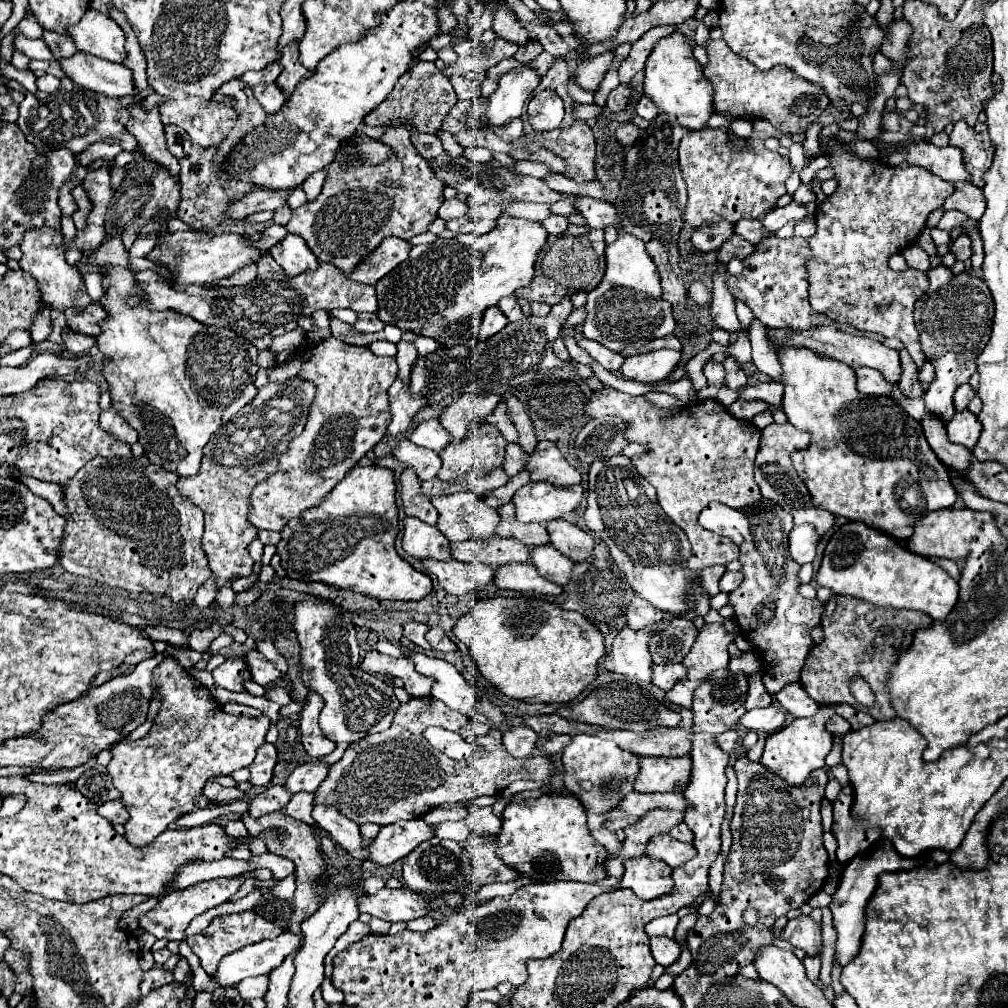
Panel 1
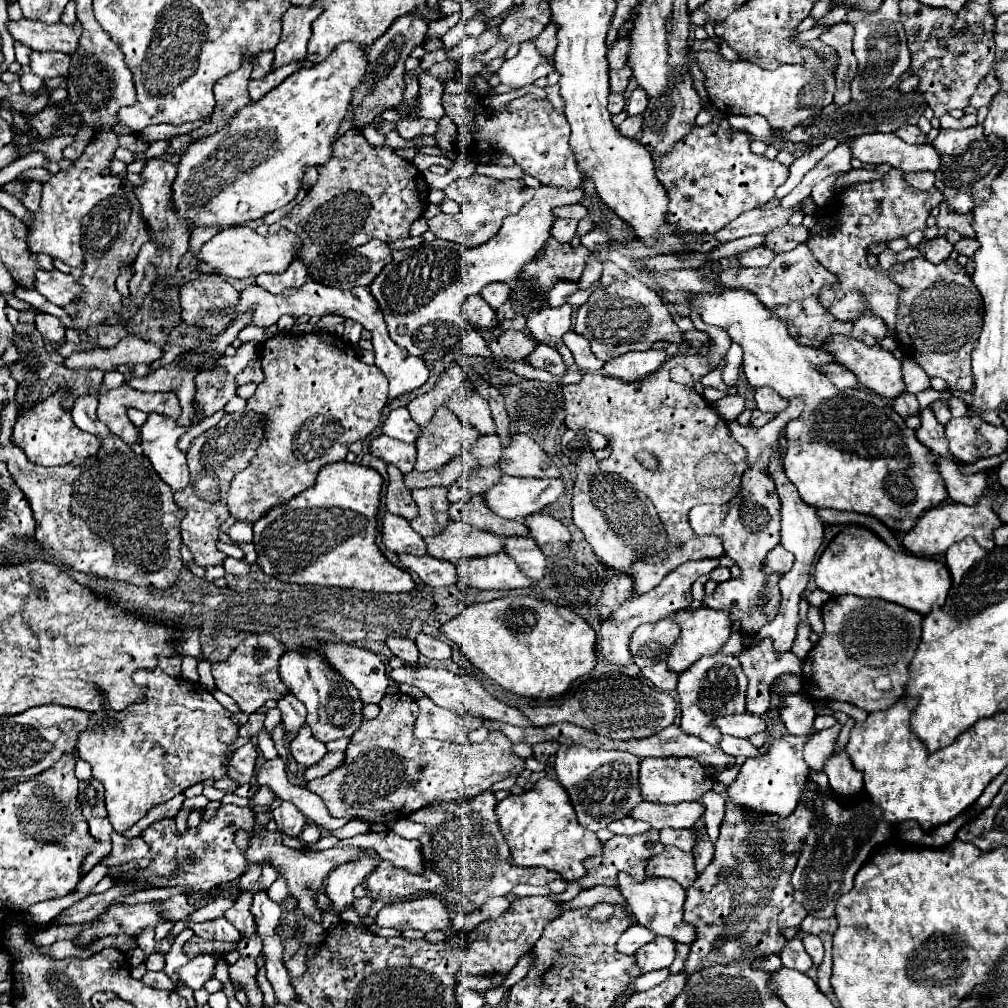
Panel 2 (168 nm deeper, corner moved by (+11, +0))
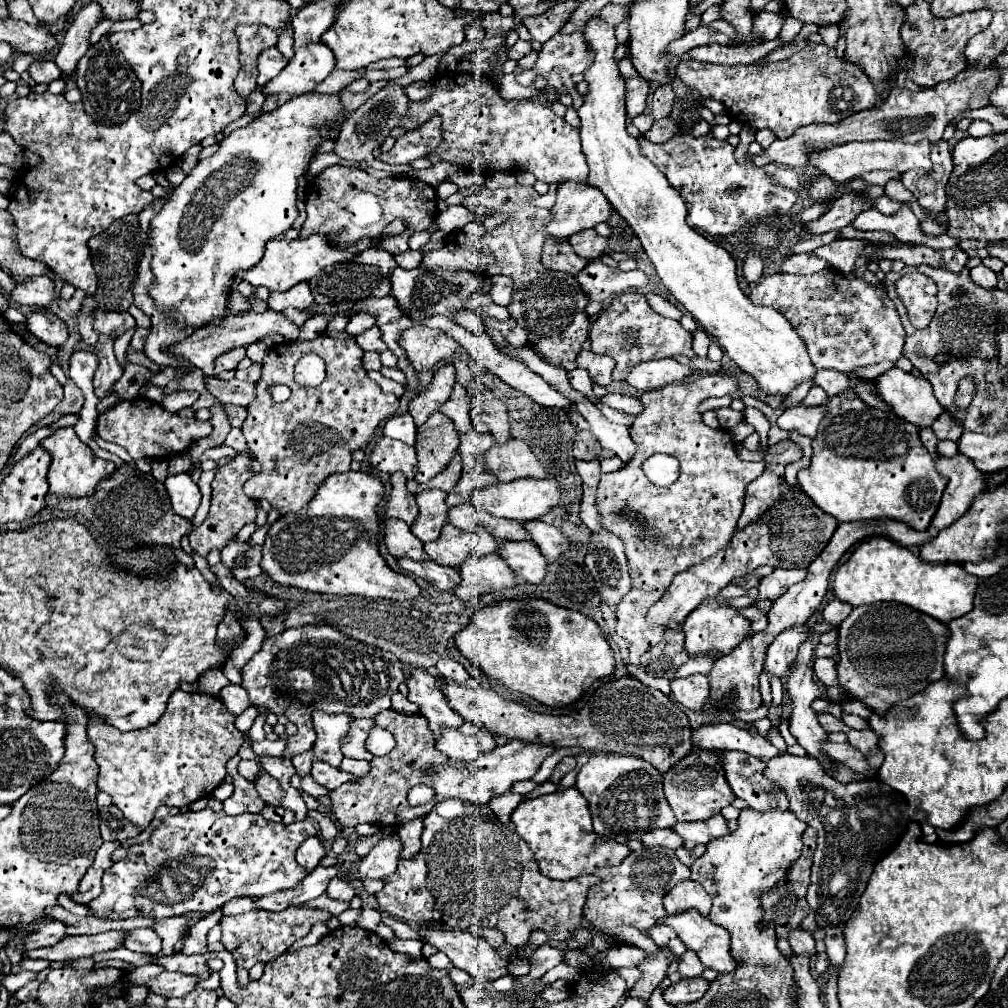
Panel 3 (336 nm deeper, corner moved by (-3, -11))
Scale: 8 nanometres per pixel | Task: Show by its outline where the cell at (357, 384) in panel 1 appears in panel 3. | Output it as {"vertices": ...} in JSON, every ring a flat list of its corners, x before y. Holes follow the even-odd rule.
{"vertices":[[319,335,317,339,313,339,309,343,289,341,289,343,279,343,279,345,271,347,271,351,265,355,265,359,261,363,261,377,255,383,255,399,247,405,249,415,241,427,251,455,261,463,261,473,253,475,243,487,243,491,251,499,267,499,271,503,271,507,279,509,281,515,299,511,303,505,307,505,311,501,317,487,323,483,323,479,327,475,349,471,351,451,363,447,375,433,377,425,383,419,387,419,391,413,395,413,395,409,399,407,399,399,393,393,383,393,381,387,367,377,367,373,361,365,361,357,363,357,363,349,355,343,353,335,349,335,347,339,331,339,327,335],[309,351,317,353,325,361,327,377,321,385,303,389,293,379,293,367],[269,383,287,385,291,389,291,397,285,403,275,403,271,399,271,395,267,393]]}

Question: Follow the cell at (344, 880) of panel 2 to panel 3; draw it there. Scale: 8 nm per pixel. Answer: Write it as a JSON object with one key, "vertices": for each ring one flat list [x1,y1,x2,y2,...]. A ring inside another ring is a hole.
{"vertices":[[381,837,379,843,361,859,359,865,359,879,385,879,397,869,401,839,395,837]]}

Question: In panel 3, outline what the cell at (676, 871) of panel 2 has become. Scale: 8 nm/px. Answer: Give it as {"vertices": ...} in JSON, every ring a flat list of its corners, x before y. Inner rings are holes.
{"vertices":[[683,881,683,883,675,885,665,895,663,905,665,905,667,915,677,915,677,913,683,913,687,909,695,909,703,917,707,917,709,909,711,909,711,897,707,895,707,891,699,883]]}

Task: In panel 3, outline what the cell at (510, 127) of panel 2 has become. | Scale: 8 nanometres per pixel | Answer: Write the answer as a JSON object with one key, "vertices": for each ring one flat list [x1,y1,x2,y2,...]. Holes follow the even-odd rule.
{"vertices":[[441,73,435,77,433,93,421,101,411,103,407,115,399,121,405,131,415,131,433,115,441,115,441,143,427,159,435,165,439,161,467,167,479,173,495,171,529,171,539,181,563,183,585,181,589,167,581,151,579,131,571,127,563,117,557,117,549,103,559,99,559,93,545,85,539,95,531,99,507,101,495,89,495,83,487,75,473,73]]}

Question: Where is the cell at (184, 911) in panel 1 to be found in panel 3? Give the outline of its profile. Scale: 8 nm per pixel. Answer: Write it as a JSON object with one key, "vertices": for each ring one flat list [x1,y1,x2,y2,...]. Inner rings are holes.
{"vertices":[[109,931,99,935,77,935,65,937,51,947,41,947,33,951,23,951,23,959,47,959,47,961,67,961,91,957,93,953,113,951,123,947,123,931]]}

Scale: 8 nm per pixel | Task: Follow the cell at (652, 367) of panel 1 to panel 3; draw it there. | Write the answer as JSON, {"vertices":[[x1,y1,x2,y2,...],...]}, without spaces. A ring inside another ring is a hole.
{"vertices":[[655,359,655,361,639,363,639,367,635,367,629,373,627,383,633,385,635,389,651,391,651,389,665,387,669,383,683,381,691,375,693,375,693,369,677,363,675,359]]}

